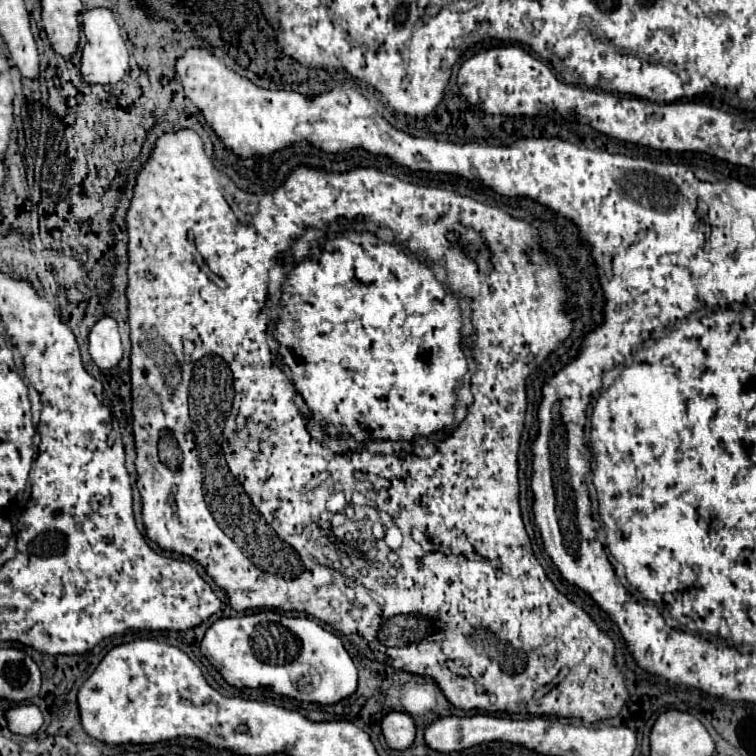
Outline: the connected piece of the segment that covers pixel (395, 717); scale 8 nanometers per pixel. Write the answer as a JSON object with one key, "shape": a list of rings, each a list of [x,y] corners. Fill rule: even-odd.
{"shape":[[[389,712],[381,722],[381,732],[393,750],[407,750],[415,740],[413,718],[405,712]]]}

